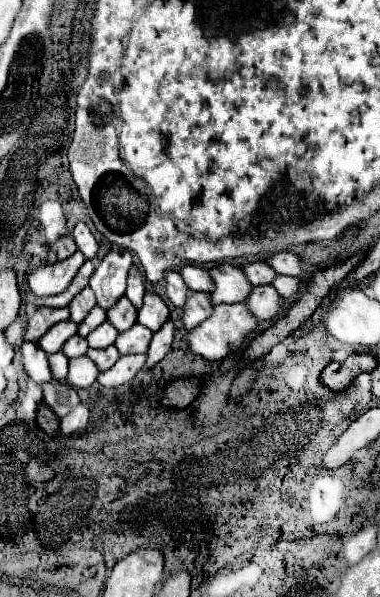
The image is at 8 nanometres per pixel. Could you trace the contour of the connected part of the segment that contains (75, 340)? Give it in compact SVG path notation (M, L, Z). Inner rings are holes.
M74 335L66 341L66 345L62 347L62 353L68 357L68 359L74 359L74 357L82 357L84 353L88 351L88 343L84 337L80 335Z

